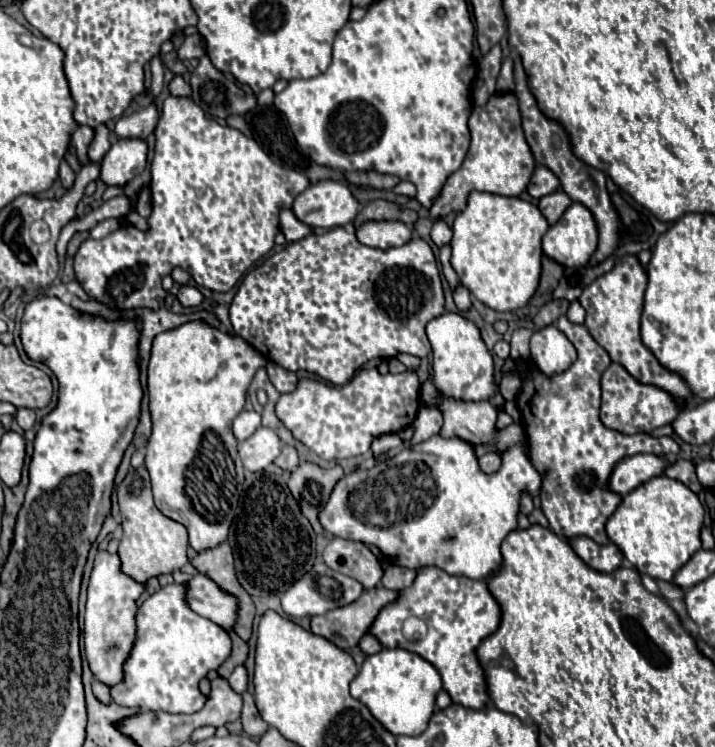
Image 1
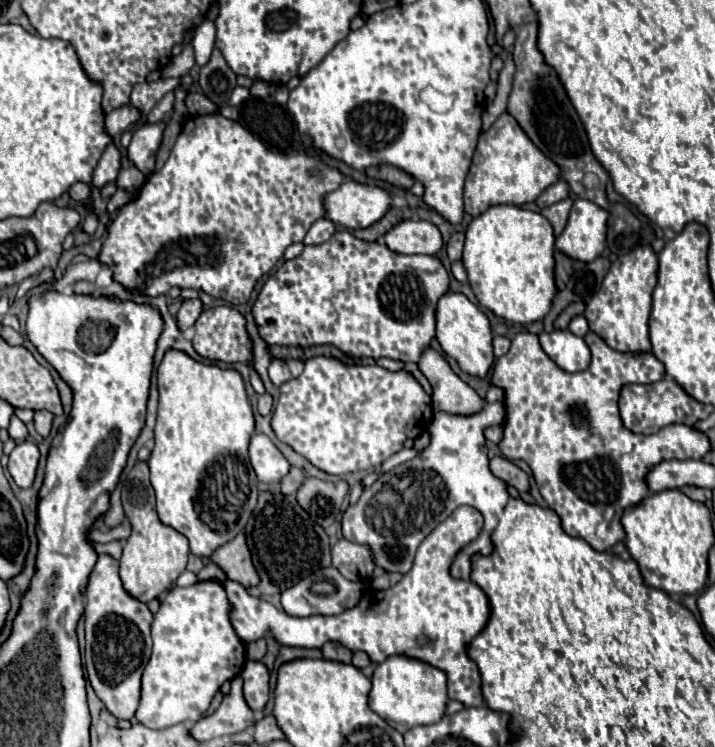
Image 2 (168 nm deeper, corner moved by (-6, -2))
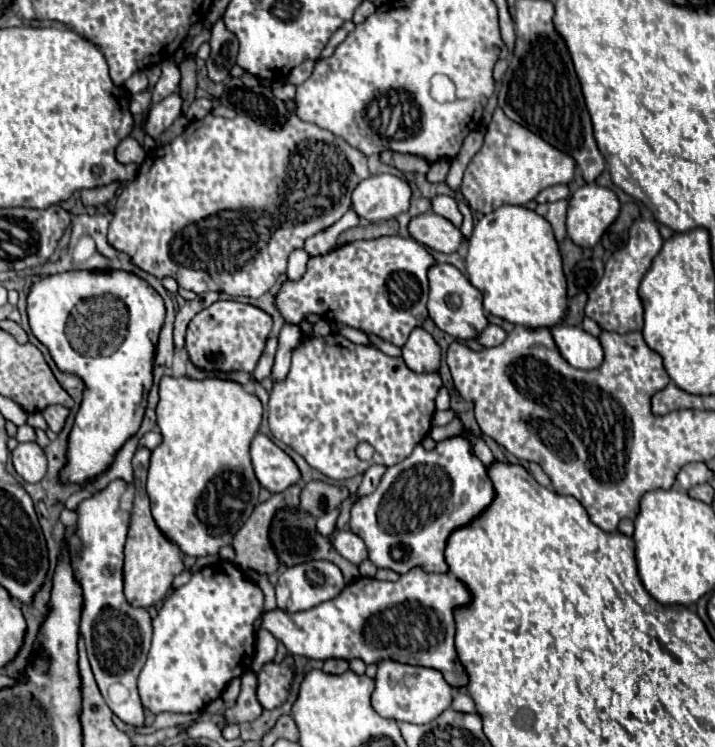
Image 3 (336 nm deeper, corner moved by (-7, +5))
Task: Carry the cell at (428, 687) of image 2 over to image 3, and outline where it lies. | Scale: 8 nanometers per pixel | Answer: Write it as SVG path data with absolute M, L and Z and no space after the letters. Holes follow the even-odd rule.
M392 659L378 663L376 689L372 693L372 707L382 717L408 723L428 723L434 721L452 703L452 687L444 681L438 669L404 665Z

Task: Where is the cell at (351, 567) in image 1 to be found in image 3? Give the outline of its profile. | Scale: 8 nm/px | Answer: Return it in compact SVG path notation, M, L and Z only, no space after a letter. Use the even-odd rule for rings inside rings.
M338 531L334 535L334 549L344 559L352 561L354 565L360 565L368 557L368 551L366 551L364 541L358 535L354 535L352 531Z

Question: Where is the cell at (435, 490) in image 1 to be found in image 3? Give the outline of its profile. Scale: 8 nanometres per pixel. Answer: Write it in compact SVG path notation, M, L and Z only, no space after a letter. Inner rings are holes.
M464 429L462 435L438 441L432 451L424 451L420 445L416 445L412 455L388 467L374 493L360 497L352 507L350 529L366 543L370 561L376 567L406 573L416 565L428 565L428 571L432 573L448 573L444 549L450 535L456 529L466 527L474 519L478 519L496 497L494 485L488 477L488 469L476 457L470 443L472 431ZM462 435L468 435L468 439ZM394 549L396 559L392 557Z

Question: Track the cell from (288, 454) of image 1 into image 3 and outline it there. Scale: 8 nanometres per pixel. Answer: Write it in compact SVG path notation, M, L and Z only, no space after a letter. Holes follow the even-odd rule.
M294 483L294 485L290 485L286 491L274 493L266 503L256 505L252 517L238 529L238 533L234 535L234 539L232 539L232 543L230 543L232 549L234 549L234 553L236 553L234 563L236 563L242 571L254 569L254 571L258 571L258 573L262 573L262 575L270 575L270 573L274 573L274 571L278 569L278 565L276 565L276 555L272 553L272 547L268 545L268 521L272 521L272 513L274 513L276 509L280 509L280 507L288 507L288 505L296 505L296 507L298 507L298 503L300 503L298 499L300 499L300 485Z

